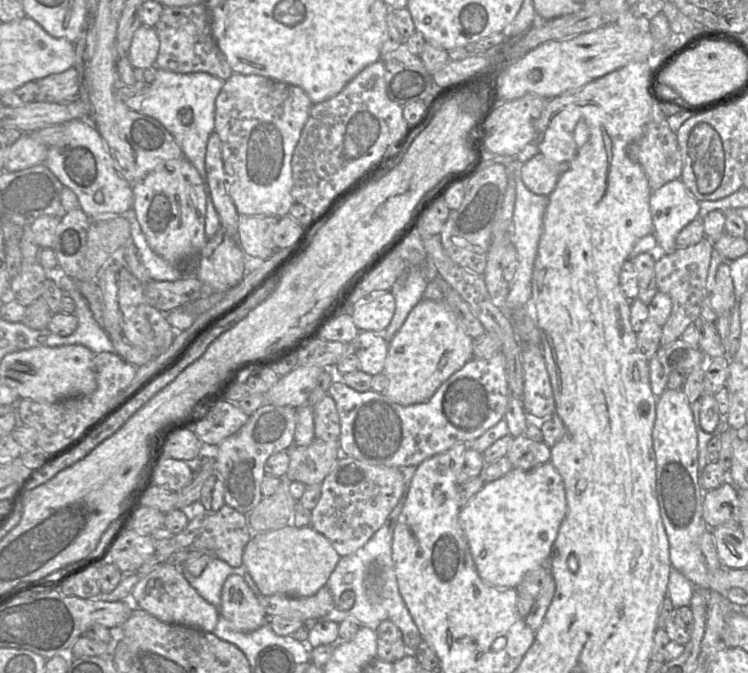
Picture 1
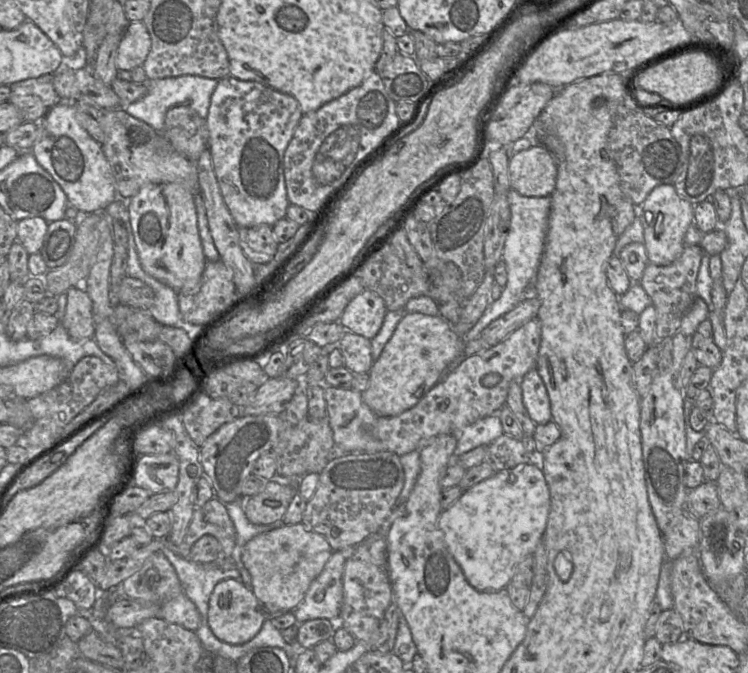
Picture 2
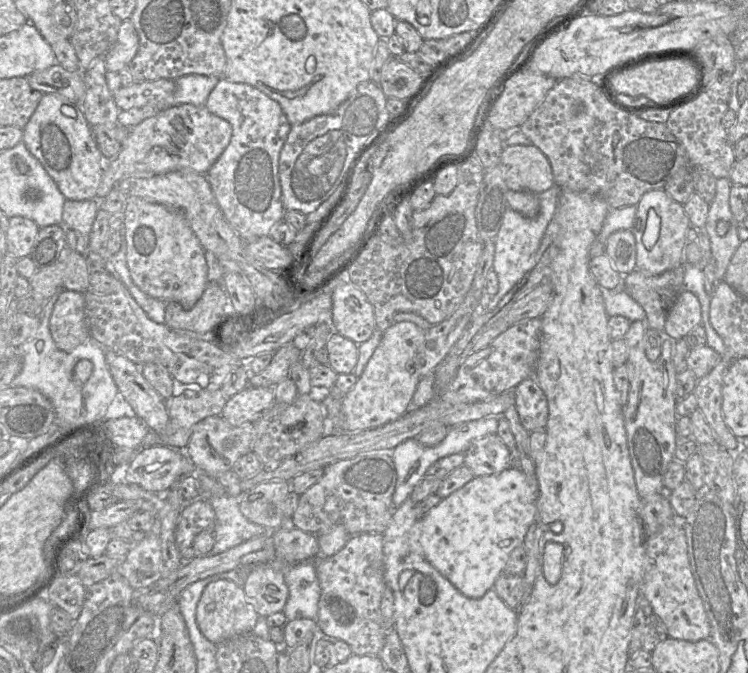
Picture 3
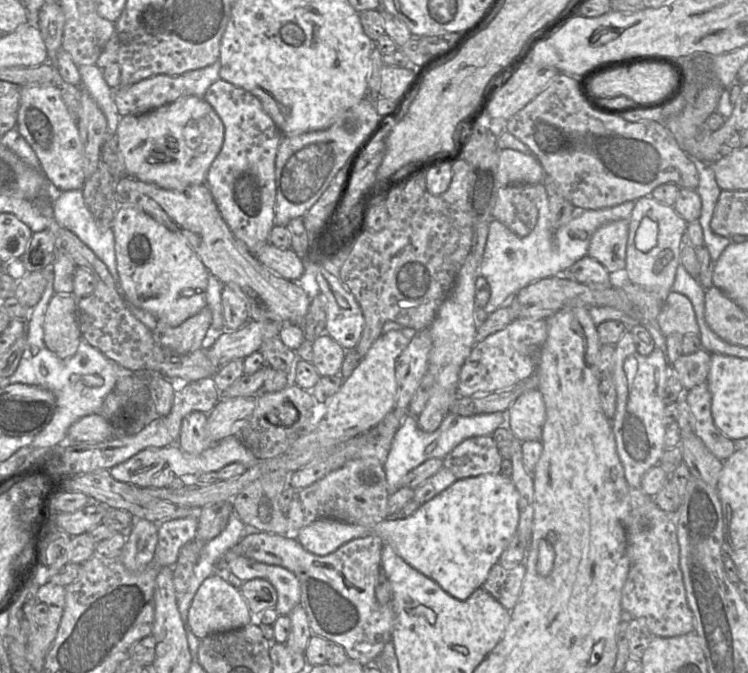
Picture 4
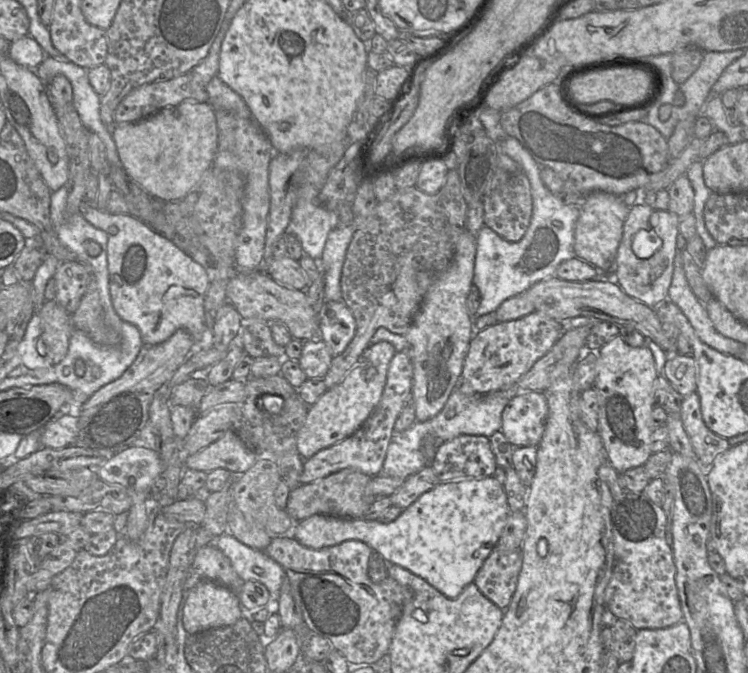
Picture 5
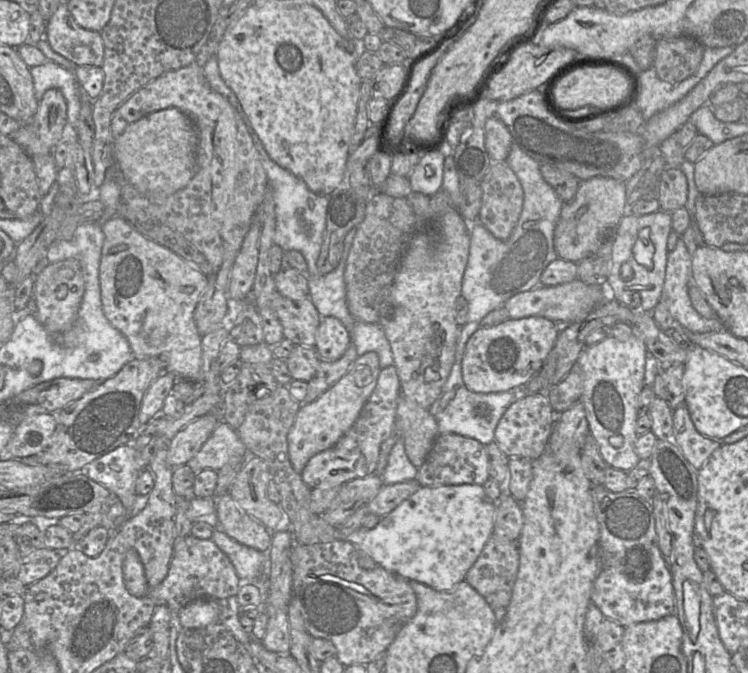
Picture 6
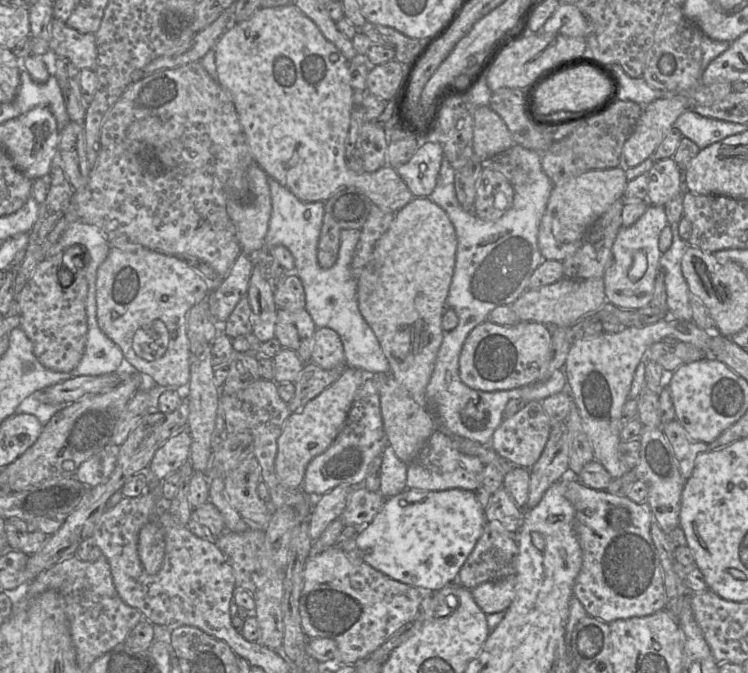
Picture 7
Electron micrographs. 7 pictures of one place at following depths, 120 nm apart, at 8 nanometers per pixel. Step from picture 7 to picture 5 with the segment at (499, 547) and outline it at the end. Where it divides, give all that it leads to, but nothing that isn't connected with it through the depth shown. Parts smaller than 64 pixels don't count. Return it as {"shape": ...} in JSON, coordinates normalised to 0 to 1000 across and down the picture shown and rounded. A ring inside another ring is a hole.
{"shape":[[[662,813],[632,866],[655,893],[675,906],[690,877],[698,835],[697,817],[676,819]]]}

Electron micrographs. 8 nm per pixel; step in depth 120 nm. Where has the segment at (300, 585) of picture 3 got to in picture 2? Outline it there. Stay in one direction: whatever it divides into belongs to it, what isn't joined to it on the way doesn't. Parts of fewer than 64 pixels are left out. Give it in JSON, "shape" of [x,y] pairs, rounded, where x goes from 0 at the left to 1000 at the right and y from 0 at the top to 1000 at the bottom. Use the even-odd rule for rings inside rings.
{"shape":[[[476,811],[445,819],[430,850],[417,863],[405,892],[392,909],[397,926],[420,920],[451,921],[459,889],[457,856],[461,835]]]}

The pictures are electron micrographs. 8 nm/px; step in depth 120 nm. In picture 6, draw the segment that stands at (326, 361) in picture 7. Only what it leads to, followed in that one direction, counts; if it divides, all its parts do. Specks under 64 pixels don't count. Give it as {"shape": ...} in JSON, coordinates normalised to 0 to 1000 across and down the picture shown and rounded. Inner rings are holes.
{"shape":[[[445,470],[430,471],[422,493],[421,520],[429,535],[453,533],[469,511],[467,493]]]}

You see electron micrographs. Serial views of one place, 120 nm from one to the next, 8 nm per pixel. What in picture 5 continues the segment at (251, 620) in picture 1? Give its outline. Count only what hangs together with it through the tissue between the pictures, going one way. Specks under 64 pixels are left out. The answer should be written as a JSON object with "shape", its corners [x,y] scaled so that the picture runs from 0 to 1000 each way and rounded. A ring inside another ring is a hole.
{"shape":[[[269,863],[249,878],[243,924],[250,941],[306,930],[324,918],[320,886],[283,863]]]}

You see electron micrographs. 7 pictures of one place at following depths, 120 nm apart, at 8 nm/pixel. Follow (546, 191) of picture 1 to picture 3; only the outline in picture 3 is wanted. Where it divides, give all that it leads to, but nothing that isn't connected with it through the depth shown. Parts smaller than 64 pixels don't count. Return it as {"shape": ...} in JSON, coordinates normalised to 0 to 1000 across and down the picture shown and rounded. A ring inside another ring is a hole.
{"shape":[[[714,215],[676,217],[668,247],[679,282],[719,290],[742,275],[734,238]]]}

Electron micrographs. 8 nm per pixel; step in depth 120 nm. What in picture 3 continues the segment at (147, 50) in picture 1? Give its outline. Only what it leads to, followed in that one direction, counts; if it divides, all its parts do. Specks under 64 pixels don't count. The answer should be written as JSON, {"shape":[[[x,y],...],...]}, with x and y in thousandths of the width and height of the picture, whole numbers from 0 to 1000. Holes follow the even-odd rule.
{"shape":[[[174,30],[162,34],[154,64],[139,82],[143,105],[159,107],[180,85],[186,71],[186,55]]]}

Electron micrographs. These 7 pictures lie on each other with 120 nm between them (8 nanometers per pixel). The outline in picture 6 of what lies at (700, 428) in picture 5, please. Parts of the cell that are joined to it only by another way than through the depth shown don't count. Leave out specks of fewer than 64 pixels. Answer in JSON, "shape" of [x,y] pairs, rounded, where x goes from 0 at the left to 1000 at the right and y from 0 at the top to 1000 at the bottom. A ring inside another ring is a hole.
{"shape":[[[916,600],[900,609],[900,657],[921,688],[934,698],[964,658],[932,640]]]}

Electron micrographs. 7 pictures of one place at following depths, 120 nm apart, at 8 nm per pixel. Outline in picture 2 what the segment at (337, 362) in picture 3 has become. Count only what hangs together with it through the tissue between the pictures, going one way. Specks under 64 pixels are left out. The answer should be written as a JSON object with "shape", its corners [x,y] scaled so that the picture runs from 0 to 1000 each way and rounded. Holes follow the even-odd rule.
{"shape":[[[463,492],[452,510],[460,535],[461,545],[471,554],[493,554],[497,542],[496,505]]]}

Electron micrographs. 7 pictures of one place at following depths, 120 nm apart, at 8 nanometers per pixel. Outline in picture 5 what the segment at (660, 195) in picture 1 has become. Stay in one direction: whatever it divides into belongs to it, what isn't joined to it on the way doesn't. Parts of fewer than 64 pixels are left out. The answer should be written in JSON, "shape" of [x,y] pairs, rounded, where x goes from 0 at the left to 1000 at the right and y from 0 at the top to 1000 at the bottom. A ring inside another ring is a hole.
{"shape":[[[857,299],[842,308],[822,383],[824,419],[838,438],[870,458],[893,446],[908,346],[906,319],[874,311]]]}

